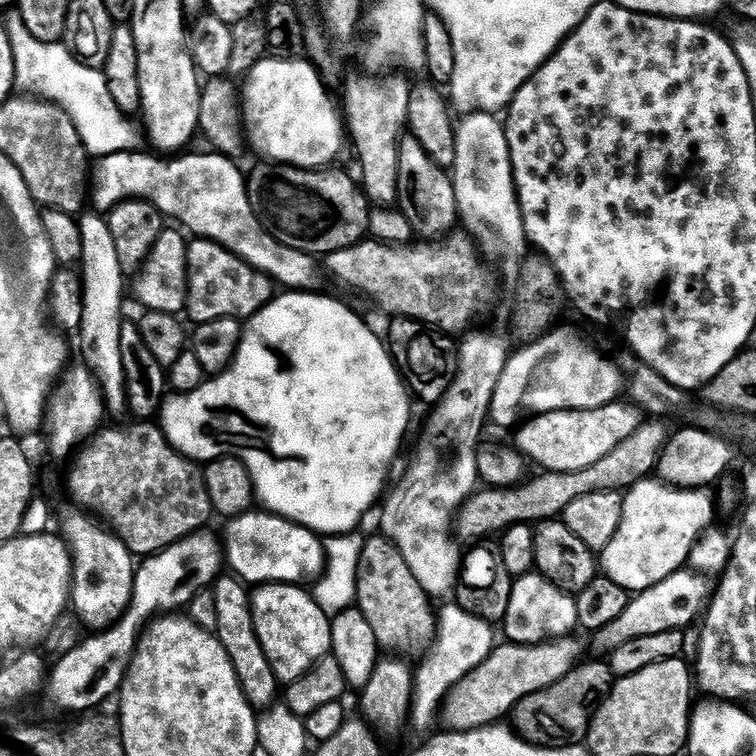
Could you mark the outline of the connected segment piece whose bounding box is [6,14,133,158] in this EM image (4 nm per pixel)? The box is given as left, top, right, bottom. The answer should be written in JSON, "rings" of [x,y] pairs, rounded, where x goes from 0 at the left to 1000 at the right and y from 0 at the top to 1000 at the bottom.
{"rings":[[[16,19],[8,29],[8,38],[19,66],[21,116],[38,128],[75,138],[98,161],[118,208],[156,204],[176,194],[175,169],[169,165],[173,163],[159,149],[156,140],[151,140],[146,114],[134,91],[110,85],[89,57],[50,56],[50,50],[34,40],[25,19]]]}

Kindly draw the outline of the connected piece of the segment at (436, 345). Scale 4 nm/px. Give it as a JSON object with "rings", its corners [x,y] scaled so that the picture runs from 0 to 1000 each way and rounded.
{"rings":[[[525,418],[517,425],[511,443],[511,459],[546,525],[581,530],[602,500],[606,478],[606,455],[597,443],[573,437],[541,418]]]}

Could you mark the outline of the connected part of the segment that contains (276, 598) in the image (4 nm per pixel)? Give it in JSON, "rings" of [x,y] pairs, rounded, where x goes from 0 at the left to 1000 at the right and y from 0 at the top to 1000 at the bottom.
{"rings":[[[347,772],[332,784],[333,816],[341,849],[357,870],[366,901],[386,905],[439,860],[439,823],[414,784],[394,772]]]}

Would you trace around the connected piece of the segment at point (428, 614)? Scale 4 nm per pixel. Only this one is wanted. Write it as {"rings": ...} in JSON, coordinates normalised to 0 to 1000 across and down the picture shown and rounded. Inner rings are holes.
{"rings":[[[488,708],[481,716],[472,754],[470,803],[476,806],[484,823],[489,823],[495,844],[509,864],[529,870],[560,869],[577,849],[578,806],[571,806],[573,795],[558,780],[553,765],[548,765],[542,749],[537,749],[521,721],[508,708],[496,708]]]}

